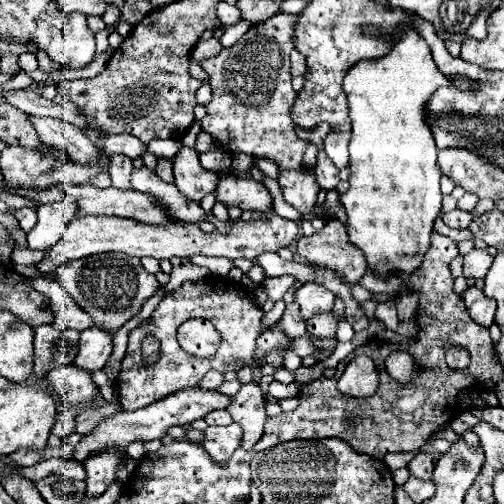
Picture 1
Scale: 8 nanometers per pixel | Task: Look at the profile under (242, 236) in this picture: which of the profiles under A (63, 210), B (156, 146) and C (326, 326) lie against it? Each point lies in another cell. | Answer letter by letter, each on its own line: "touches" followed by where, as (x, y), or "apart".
A: touches (62, 236)
B: apart
C: apart

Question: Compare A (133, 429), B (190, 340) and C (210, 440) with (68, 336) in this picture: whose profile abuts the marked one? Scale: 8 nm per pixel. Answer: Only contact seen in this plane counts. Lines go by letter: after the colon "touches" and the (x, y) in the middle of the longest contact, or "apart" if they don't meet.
A: apart
B: apart
C: apart

